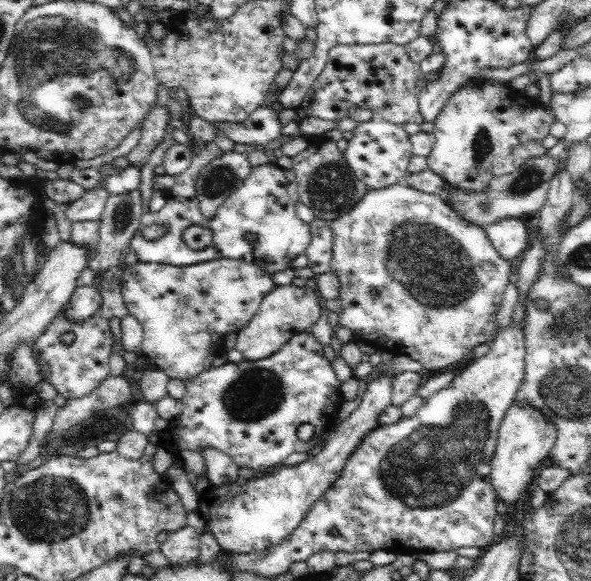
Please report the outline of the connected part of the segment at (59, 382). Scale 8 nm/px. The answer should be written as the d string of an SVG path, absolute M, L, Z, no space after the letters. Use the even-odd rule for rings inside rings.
M58 314L44 333L36 340L33 355L43 359L49 365L49 383L54 385L57 393L69 399L89 396L109 376L110 354L114 336L106 320L94 315L81 324L70 324L64 314ZM64 333L74 333L74 341L64 345L61 340Z

